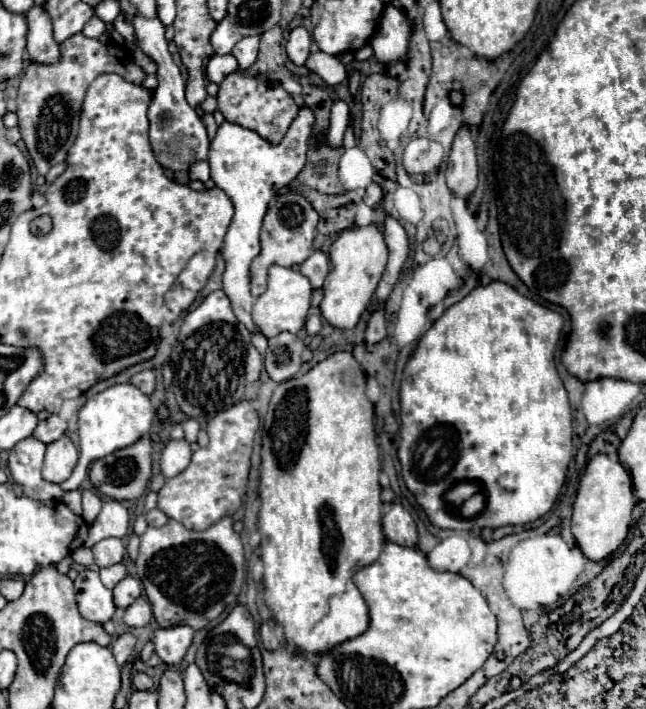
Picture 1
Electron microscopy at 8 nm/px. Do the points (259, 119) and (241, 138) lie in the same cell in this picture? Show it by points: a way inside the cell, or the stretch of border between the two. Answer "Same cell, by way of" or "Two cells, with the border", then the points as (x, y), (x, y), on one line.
Two cells, with the border (222, 120), (256, 131), (269, 144), (279, 145), (284, 140), (292, 121), (298, 116), (299, 108)

